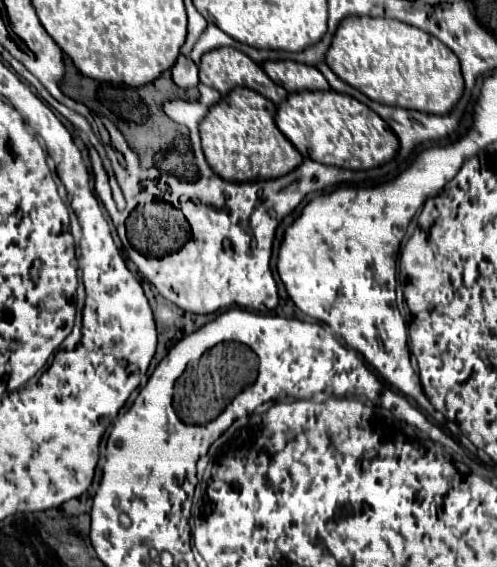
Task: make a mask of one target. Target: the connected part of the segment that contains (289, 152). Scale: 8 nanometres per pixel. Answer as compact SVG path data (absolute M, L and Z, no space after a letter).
M250 88L232 90L200 124L202 150L210 168L224 180L272 180L296 170L304 158L276 126L276 106Z

